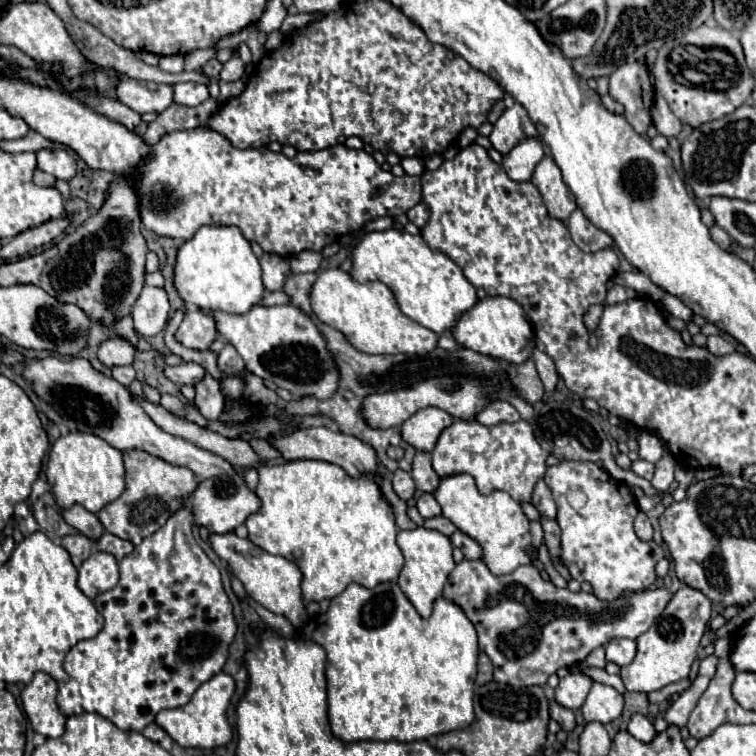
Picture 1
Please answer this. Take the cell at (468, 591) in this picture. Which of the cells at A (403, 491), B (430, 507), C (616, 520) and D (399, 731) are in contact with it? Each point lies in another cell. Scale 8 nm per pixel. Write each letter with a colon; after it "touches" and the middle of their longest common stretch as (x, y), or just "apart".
A: apart
B: apart
C: touches (620, 594)
D: touches (467, 618)

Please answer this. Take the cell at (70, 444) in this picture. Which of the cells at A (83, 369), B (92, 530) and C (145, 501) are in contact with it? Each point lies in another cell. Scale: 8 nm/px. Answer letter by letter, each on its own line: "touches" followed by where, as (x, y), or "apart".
A: touches (98, 437)
B: touches (81, 506)
C: touches (124, 484)

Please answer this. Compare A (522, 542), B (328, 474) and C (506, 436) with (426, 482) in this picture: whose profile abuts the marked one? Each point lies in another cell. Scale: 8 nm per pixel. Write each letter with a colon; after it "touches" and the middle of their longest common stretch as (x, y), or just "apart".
A: touches (436, 486)
B: apart
C: touches (433, 467)

